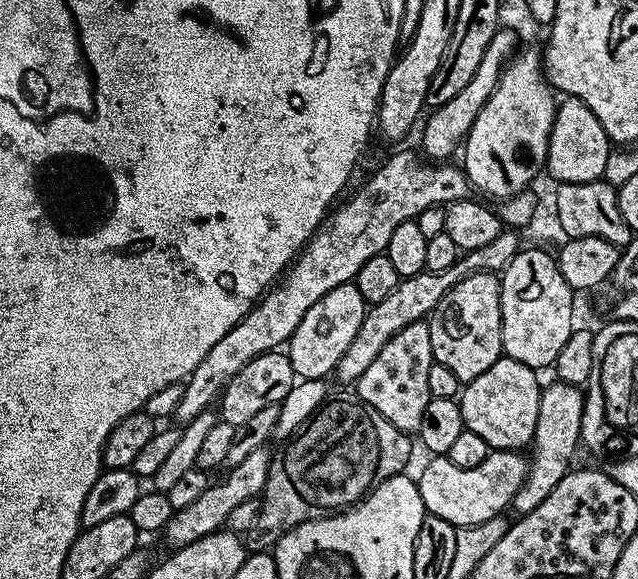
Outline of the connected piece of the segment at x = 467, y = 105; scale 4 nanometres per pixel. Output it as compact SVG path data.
M507 25L501 26L494 33L490 45L486 45L486 53L482 53L482 62L478 64L474 77L470 77L468 84L456 96L450 97L450 101L435 108L428 120L423 120L424 132L420 135L420 143L429 160L448 161L453 158L455 151L457 154L458 148L468 138L468 130L474 125L474 117L478 117L478 113L482 113L482 105L490 101L490 93L494 93L494 89L500 84L502 73L517 50L515 33Z

